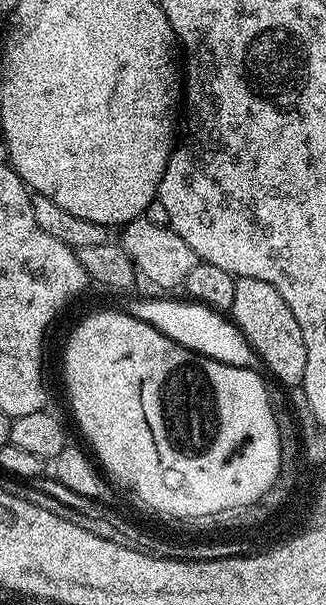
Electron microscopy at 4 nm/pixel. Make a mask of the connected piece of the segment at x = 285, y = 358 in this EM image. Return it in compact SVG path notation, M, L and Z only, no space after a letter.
M241 277L235 282L233 307L229 313L259 356L262 368L267 368L272 373L271 377L283 387L302 386L305 375L305 339L301 339L301 327L297 327L297 319L293 319L293 311L289 311L285 299L281 299L281 295L277 295L269 283L261 283L261 279Z

